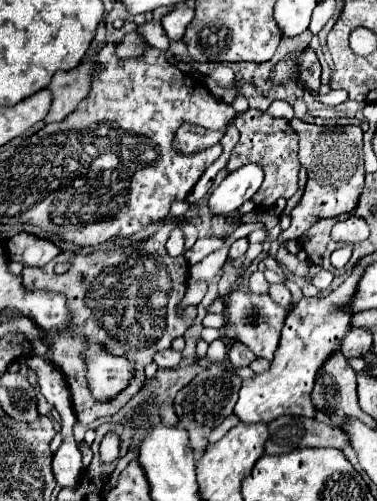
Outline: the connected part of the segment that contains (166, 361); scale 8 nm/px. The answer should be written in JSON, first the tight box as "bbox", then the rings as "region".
{"bbox":[154,348,182,368],"region":[[[168,348],[168,350],[162,350],[162,352],[156,352],[154,354],[154,362],[160,366],[160,368],[176,368],[182,360],[182,354]]]}

